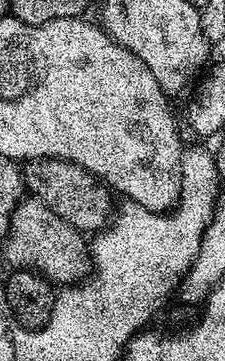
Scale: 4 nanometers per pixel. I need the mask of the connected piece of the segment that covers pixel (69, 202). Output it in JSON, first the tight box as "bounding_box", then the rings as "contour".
{"bounding_box":[22,157,114,235],"contour":[[[37,157],[27,162],[22,172],[25,190],[81,233],[90,235],[108,224],[114,210],[113,194],[99,177],[88,173],[82,166],[57,157]]]}

